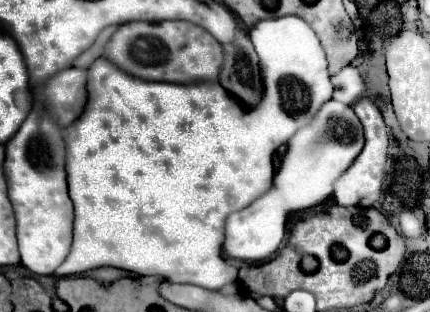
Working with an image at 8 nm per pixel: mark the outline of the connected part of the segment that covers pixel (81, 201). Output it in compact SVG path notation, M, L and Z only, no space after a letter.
M281 16L255 22L253 46L267 88L267 96L255 112L247 112L243 104L227 96L221 84L151 82L123 72L107 58L97 58L91 64L87 112L63 130L75 224L71 252L55 270L55 276L75 276L99 266L115 266L139 276L159 274L169 282L195 284L209 290L219 290L225 282L237 280L237 268L221 258L227 216L247 208L267 192L273 180L275 148L307 126L333 96L323 46L303 18Z

